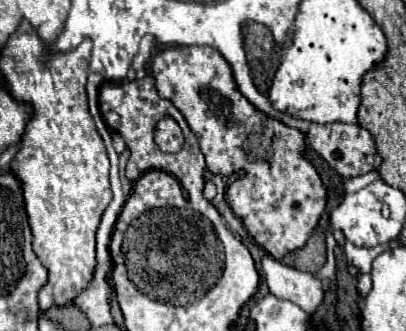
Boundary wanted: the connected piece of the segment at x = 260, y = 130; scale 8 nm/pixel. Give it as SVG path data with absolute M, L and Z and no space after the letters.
M212 46L164 48L152 60L152 74L158 94L182 112L190 130L196 134L208 170L218 176L238 170L246 172L246 176L228 186L226 200L234 214L242 218L256 244L272 258L282 258L304 246L326 210L326 190L320 174L304 156L304 132L270 118L242 96L230 64Z

